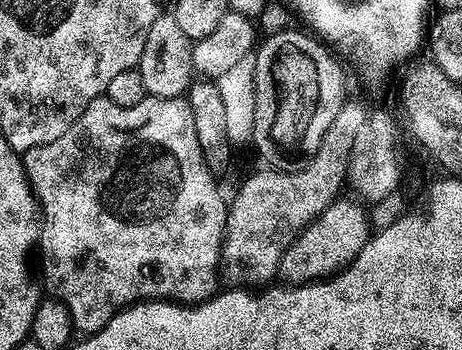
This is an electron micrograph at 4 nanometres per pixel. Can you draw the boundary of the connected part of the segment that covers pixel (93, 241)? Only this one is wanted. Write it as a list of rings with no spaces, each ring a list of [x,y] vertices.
[[[100,97],[94,99],[85,113],[75,123],[73,129],[57,141],[44,147],[34,147],[21,155],[31,190],[39,200],[41,226],[37,244],[37,263],[43,266],[41,283],[46,294],[59,299],[69,309],[71,325],[76,332],[94,333],[118,311],[144,301],[170,301],[184,305],[205,303],[220,290],[219,262],[225,259],[225,240],[227,237],[227,215],[229,212],[228,196],[223,196],[219,183],[215,180],[216,172],[207,164],[203,155],[201,141],[197,139],[197,125],[193,121],[193,109],[186,98],[157,99],[148,97],[133,107],[122,107],[112,99]]]

